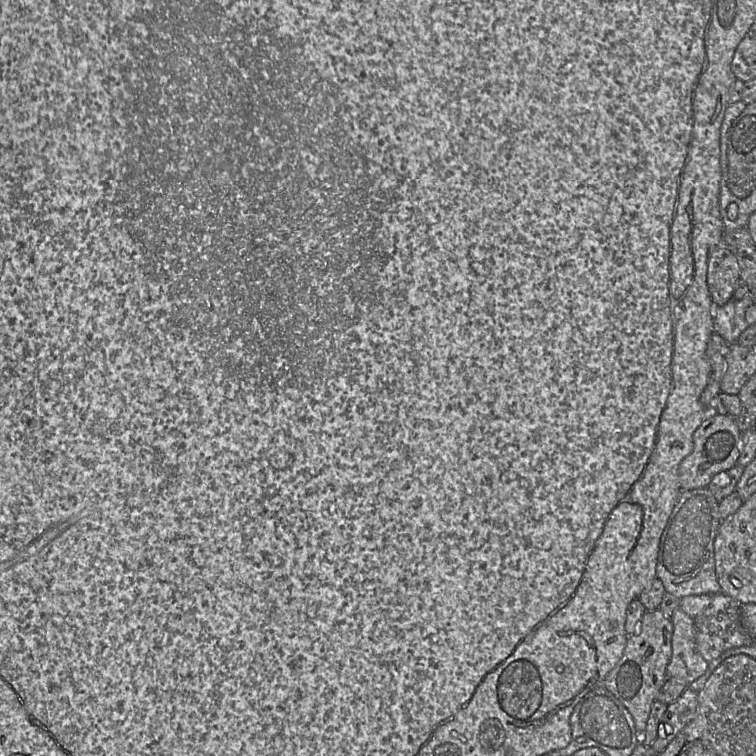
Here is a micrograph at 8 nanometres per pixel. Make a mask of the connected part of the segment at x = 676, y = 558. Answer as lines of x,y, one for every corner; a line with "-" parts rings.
708,487
682,490
660,538
656,577
677,598
722,593
715,572
714,540
721,523
719,502

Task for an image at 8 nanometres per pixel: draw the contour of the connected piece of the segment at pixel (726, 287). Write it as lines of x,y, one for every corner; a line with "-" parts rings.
725,245
715,247
708,258
707,284
714,306
732,299
740,281
740,269
735,254

